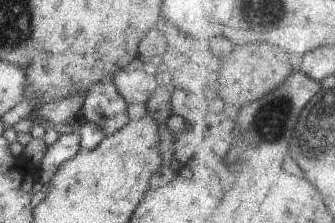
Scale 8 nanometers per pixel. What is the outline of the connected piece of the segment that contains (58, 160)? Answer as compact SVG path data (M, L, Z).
M77 129L67 134L61 134L53 145L48 146L45 155L39 165L39 182L45 186L51 181L57 167L64 161L75 157L79 150L82 149L80 144L80 133Z

